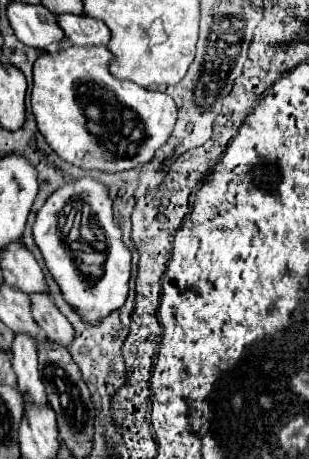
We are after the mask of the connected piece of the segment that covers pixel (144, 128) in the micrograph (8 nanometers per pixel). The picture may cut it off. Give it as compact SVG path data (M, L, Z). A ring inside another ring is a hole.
M67 47L59 53L43 53L33 67L33 91L31 109L37 119L37 127L51 149L67 163L85 171L119 173L145 165L153 159L155 151L167 143L177 123L177 105L171 95L161 91L149 91L131 81L119 81L111 75L109 65L113 53L107 47Z

